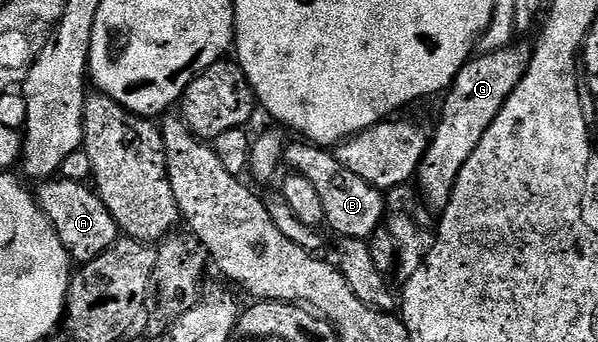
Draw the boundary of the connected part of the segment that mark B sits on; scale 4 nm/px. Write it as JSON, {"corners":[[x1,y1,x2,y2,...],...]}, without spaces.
{"corners":[[297,139,297,142,290,144,285,150,283,158,286,166,294,173,303,175,311,187,315,187,319,200,323,202,323,215,325,225,333,228,337,232,338,238,354,237,360,241,366,240,375,232,382,228,385,220,385,198,382,190,371,187,364,179,359,179,328,148,304,140]]}

